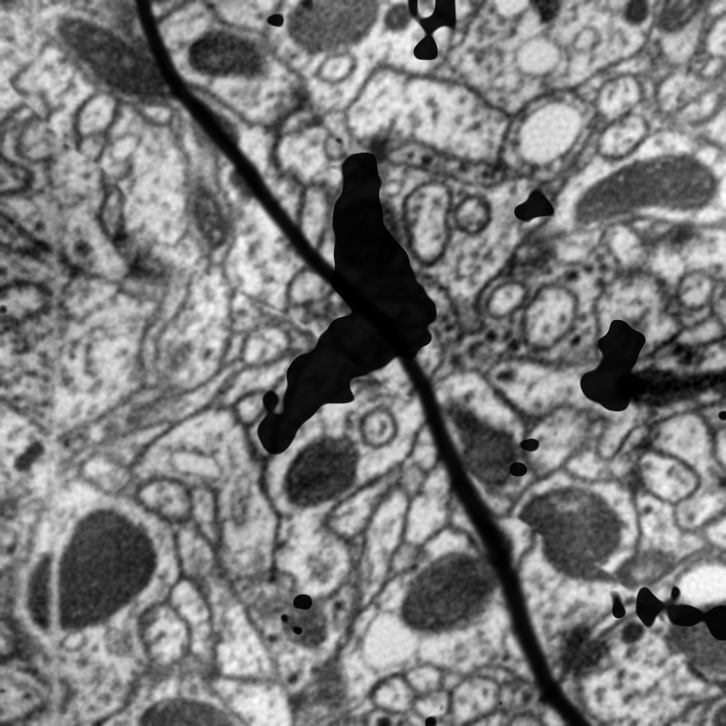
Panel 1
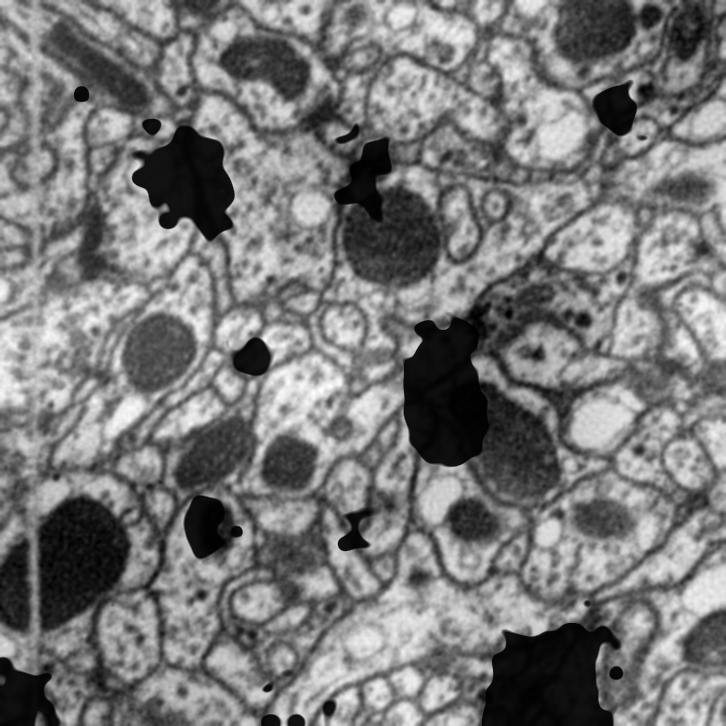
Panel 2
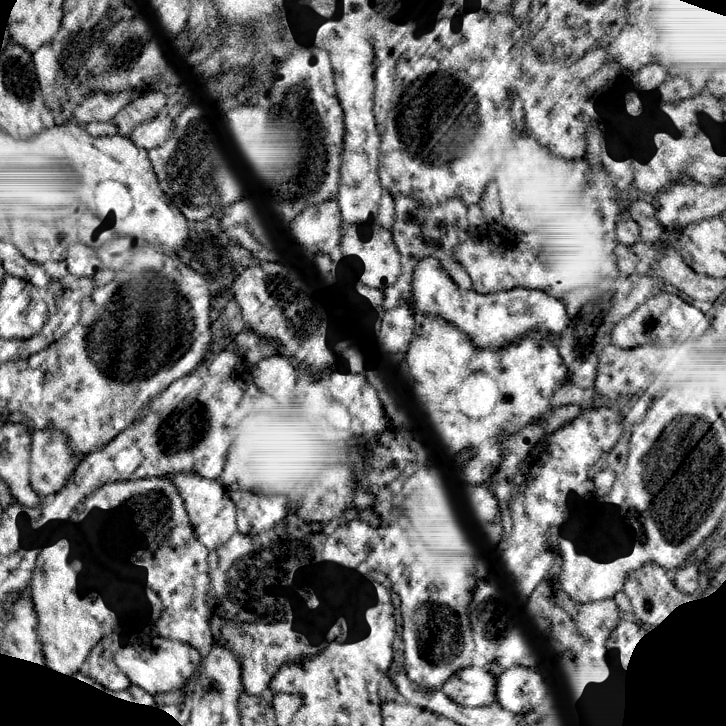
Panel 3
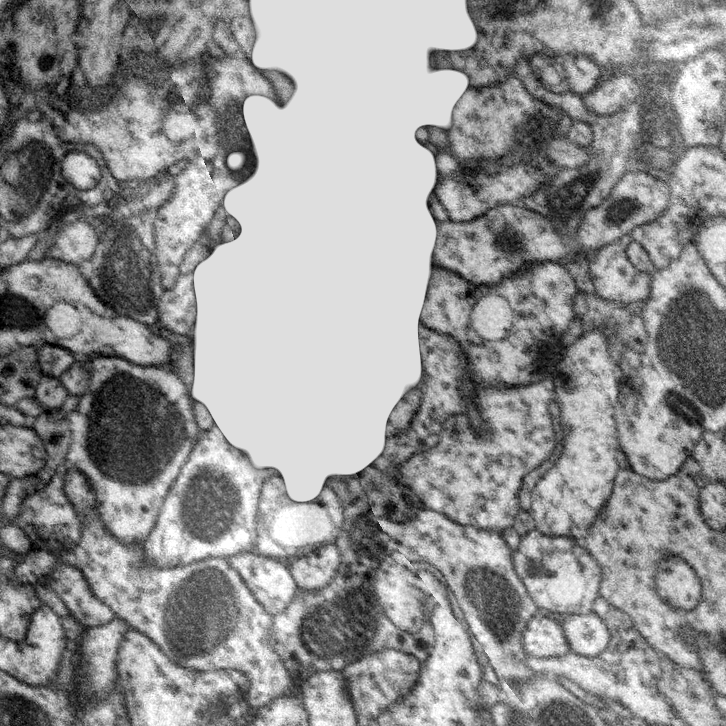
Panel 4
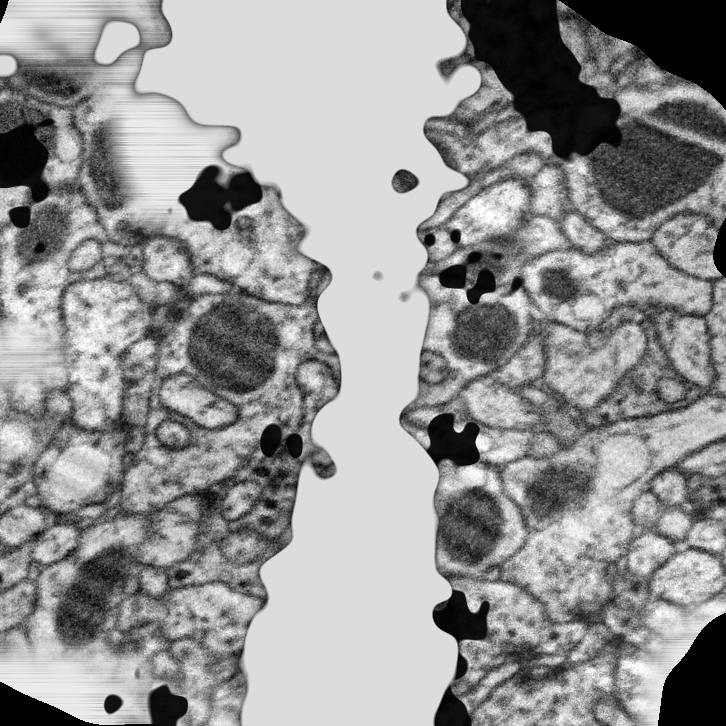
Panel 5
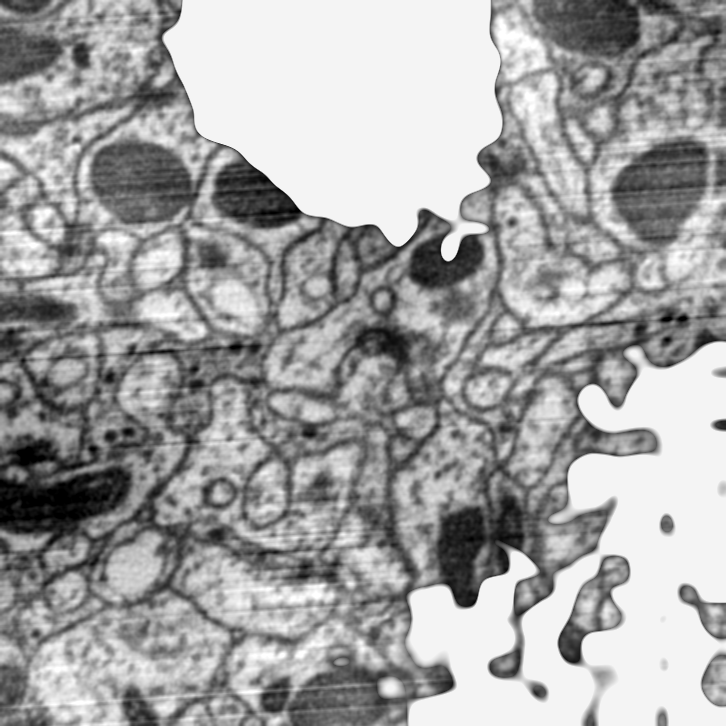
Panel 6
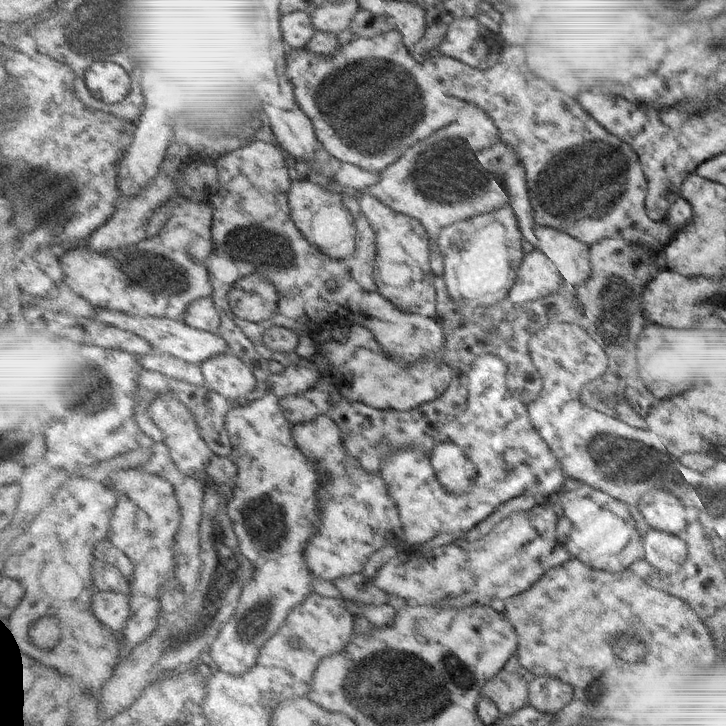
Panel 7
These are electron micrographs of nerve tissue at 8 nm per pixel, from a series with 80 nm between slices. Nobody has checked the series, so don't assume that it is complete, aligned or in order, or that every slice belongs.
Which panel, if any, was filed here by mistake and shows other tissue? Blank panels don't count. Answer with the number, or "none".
none

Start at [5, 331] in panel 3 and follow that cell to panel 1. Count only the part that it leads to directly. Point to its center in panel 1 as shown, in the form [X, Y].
[474, 698]

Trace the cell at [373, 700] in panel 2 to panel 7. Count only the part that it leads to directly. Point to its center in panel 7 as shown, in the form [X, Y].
[299, 27]

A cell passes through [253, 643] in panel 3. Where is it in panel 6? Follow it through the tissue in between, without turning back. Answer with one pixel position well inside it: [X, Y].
[64, 367]

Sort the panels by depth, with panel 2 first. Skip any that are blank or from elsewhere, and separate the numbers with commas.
2, 5, 1, 6, 7, 4, 3

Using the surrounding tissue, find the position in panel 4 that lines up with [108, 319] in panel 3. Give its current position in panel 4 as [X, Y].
[100, 434]

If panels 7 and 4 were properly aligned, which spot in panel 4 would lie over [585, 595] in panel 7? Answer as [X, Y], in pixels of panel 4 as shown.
[625, 549]

